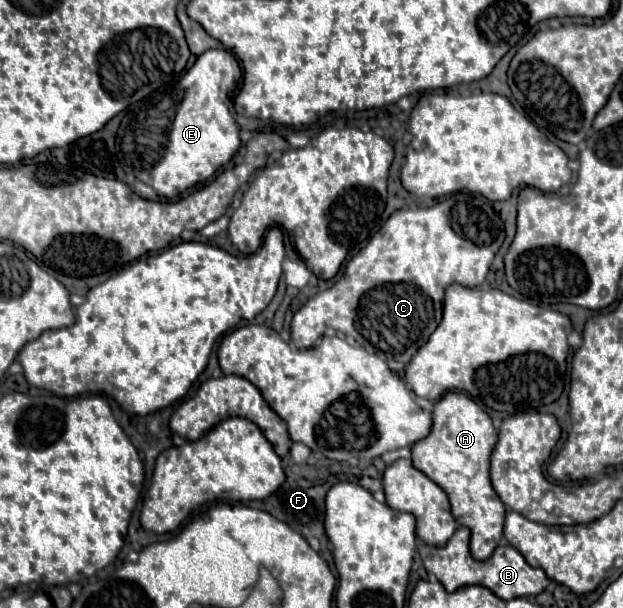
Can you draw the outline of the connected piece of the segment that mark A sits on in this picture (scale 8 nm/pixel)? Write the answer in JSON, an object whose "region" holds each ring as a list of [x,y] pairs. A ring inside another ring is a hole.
{"region":[[[448,393],[434,405],[434,425],[426,439],[414,443],[412,463],[440,485],[452,505],[454,519],[472,531],[470,553],[476,561],[488,559],[502,541],[506,507],[490,483],[490,455],[498,443],[492,419],[468,395]]]}

